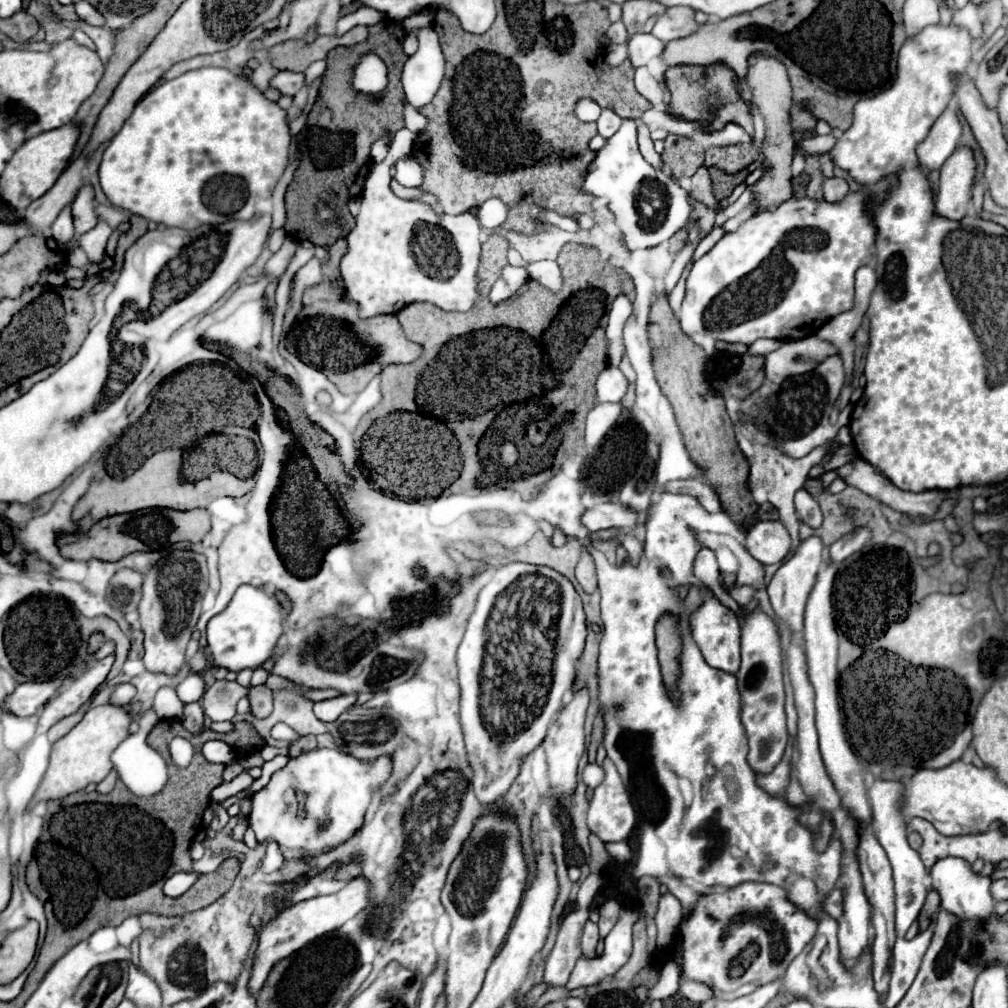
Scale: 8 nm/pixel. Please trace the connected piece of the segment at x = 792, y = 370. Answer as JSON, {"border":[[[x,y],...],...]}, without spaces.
{"border":[[[816,335],[798,341],[784,341],[776,351],[764,357],[764,373],[768,381],[782,383],[788,375],[812,371],[816,363],[834,353],[838,353],[838,349],[828,341],[820,341]]]}

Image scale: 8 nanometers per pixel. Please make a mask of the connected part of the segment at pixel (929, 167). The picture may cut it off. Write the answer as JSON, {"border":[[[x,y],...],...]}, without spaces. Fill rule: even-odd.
{"border":[[[944,111],[932,125],[928,137],[916,147],[918,165],[922,171],[930,173],[942,167],[942,163],[956,151],[962,133],[962,123],[958,111]]]}

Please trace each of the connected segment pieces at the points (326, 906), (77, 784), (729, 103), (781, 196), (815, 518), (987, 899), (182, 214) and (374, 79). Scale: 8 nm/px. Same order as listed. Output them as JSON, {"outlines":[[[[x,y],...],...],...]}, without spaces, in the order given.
{"outlines":[[[[356,877],[352,879],[342,891],[334,893],[334,895],[326,895],[326,897],[316,897],[298,905],[292,905],[288,909],[284,909],[276,919],[272,919],[260,933],[260,943],[256,949],[256,957],[254,957],[254,971],[252,971],[252,991],[260,991],[260,987],[264,985],[270,969],[290,957],[292,953],[296,953],[298,949],[302,949],[306,943],[314,941],[316,937],[322,937],[334,929],[338,929],[340,925],[344,925],[348,919],[352,919],[358,911],[362,911],[368,903],[368,883],[364,883],[364,879]]],[[[116,705],[90,707],[84,719],[66,737],[54,743],[50,767],[36,793],[36,801],[62,799],[70,793],[86,789],[90,783],[100,783],[112,769],[110,761],[112,751],[128,737],[128,725],[130,725],[130,715],[122,707]]],[[[676,65],[666,71],[666,85],[670,91],[670,111],[684,115],[684,119],[700,119],[710,127],[724,127],[724,123],[740,123],[748,135],[754,135],[752,115],[748,103],[740,97],[736,87],[736,73],[724,65],[696,67],[696,65]]],[[[752,55],[750,69],[744,81],[746,81],[748,93],[752,95],[752,103],[760,107],[766,119],[766,139],[762,147],[762,157],[764,157],[764,165],[770,167],[770,171],[754,185],[754,191],[758,193],[758,201],[762,205],[760,211],[764,211],[764,209],[778,207],[782,201],[788,201],[792,197],[790,165],[796,151],[796,141],[792,137],[792,127],[790,127],[790,117],[788,117],[788,111],[792,105],[792,89],[790,89],[786,67],[780,61],[768,59],[762,55]]],[[[800,489],[796,493],[796,513],[798,513],[798,519],[812,529],[818,529],[822,525],[820,505],[806,489]]],[[[958,857],[952,859],[940,859],[936,867],[932,867],[932,887],[940,893],[942,909],[958,917],[960,921],[978,921],[984,923],[994,913],[994,899],[990,895],[990,879],[982,877],[972,871],[972,867]]],[[[202,67],[170,79],[142,97],[102,155],[100,185],[112,205],[166,227],[196,229],[228,219],[252,219],[258,197],[270,197],[288,167],[290,141],[286,111],[276,101],[268,101],[248,77],[222,67]]],[[[364,55],[358,67],[354,69],[352,87],[356,87],[356,91],[360,93],[378,97],[386,89],[386,85],[388,85],[388,77],[386,77],[384,61],[378,55]]]]}

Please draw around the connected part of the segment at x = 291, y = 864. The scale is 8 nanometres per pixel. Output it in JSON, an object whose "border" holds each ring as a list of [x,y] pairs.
{"border":[[[286,860],[281,867],[281,874],[285,881],[292,881],[298,876],[304,875],[310,870],[310,866],[304,860]]]}

